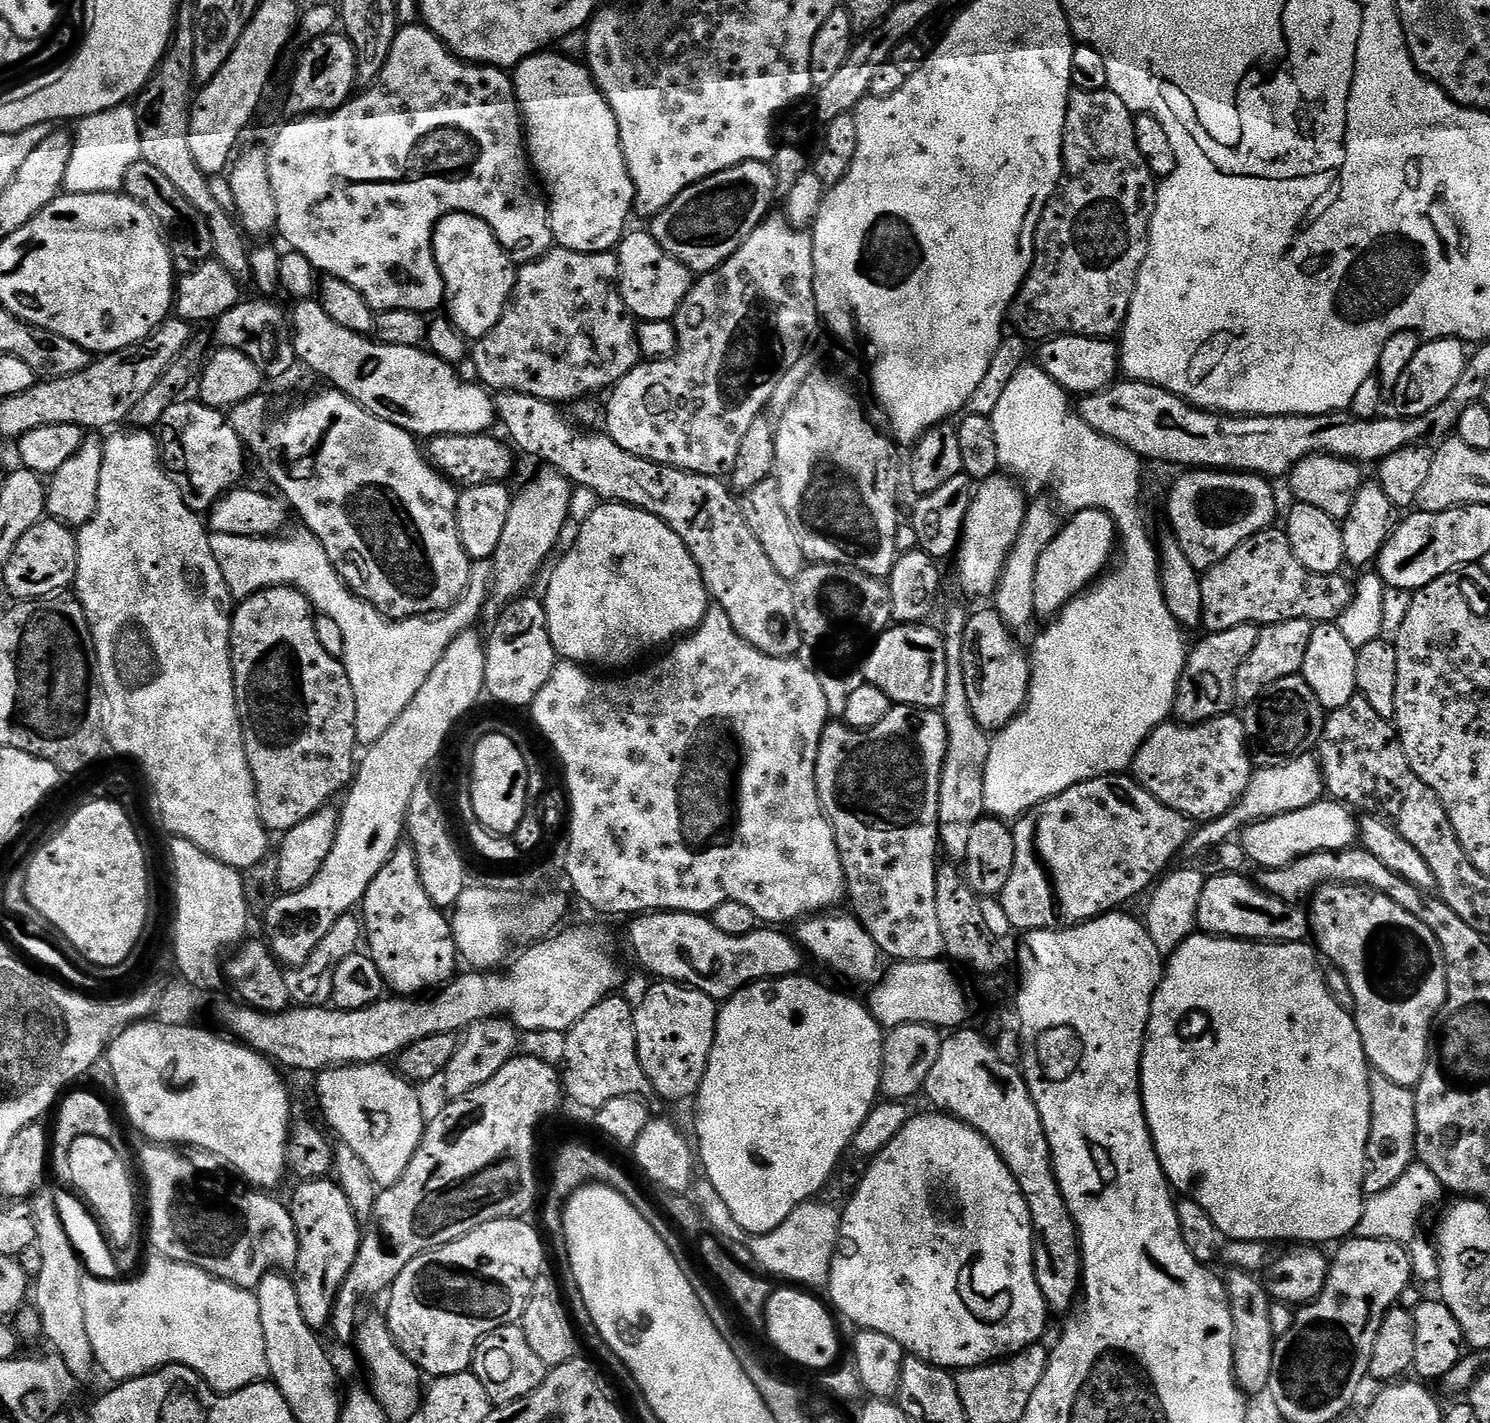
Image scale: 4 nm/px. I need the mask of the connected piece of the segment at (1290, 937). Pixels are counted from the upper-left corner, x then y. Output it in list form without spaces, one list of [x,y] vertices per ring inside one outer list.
[[[1247,875],[1209,876],[1204,881],[1202,898],[1198,900],[1196,926],[1201,933],[1233,940],[1299,944],[1310,936],[1310,916],[1303,907],[1282,902],[1265,892],[1259,883],[1247,880]]]

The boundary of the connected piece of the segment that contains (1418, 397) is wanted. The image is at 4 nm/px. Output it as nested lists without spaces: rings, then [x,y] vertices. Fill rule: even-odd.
[[[1432,338],[1421,343],[1414,358],[1410,358],[1410,366],[1402,370],[1402,378],[1398,378],[1396,387],[1391,389],[1390,404],[1392,400],[1393,406],[1396,407],[1395,415],[1407,418],[1434,410],[1434,406],[1438,406],[1438,402],[1442,402],[1442,398],[1446,398],[1446,394],[1454,390],[1458,378],[1462,378],[1462,370],[1468,365],[1469,358],[1469,353],[1464,352],[1464,348],[1465,341],[1455,338]]]

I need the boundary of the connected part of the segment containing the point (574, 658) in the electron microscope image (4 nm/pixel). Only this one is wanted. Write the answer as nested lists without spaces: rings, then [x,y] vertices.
[[[604,502],[601,503],[598,510],[594,510],[594,514],[590,514],[590,518],[586,518],[584,524],[579,525],[577,532],[580,533],[577,534],[572,549],[557,562],[556,569],[553,570],[552,577],[548,580],[548,589],[545,590],[544,596],[542,595],[542,603],[546,610],[548,629],[550,630],[550,642],[554,646],[557,657],[581,666],[597,664],[600,668],[625,667],[624,669],[627,669],[629,667],[627,664],[631,660],[638,659],[643,648],[656,648],[659,644],[671,645],[699,627],[704,616],[708,613],[710,597],[690,550],[686,550],[682,538],[678,538],[678,534],[674,534],[674,530],[670,530],[670,526],[666,526],[666,522],[662,522],[654,514],[641,508],[634,508],[630,504]]]

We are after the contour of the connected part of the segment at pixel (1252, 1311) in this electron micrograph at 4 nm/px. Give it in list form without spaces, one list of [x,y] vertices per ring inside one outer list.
[[[1237,1268],[1231,1269],[1223,1277],[1224,1287],[1228,1290],[1228,1305],[1232,1315],[1234,1334],[1232,1335],[1232,1361],[1236,1384],[1241,1392],[1249,1397],[1267,1393],[1270,1382],[1270,1366],[1274,1362],[1274,1346],[1276,1335],[1270,1327],[1270,1292],[1260,1285],[1259,1275],[1243,1272]]]

